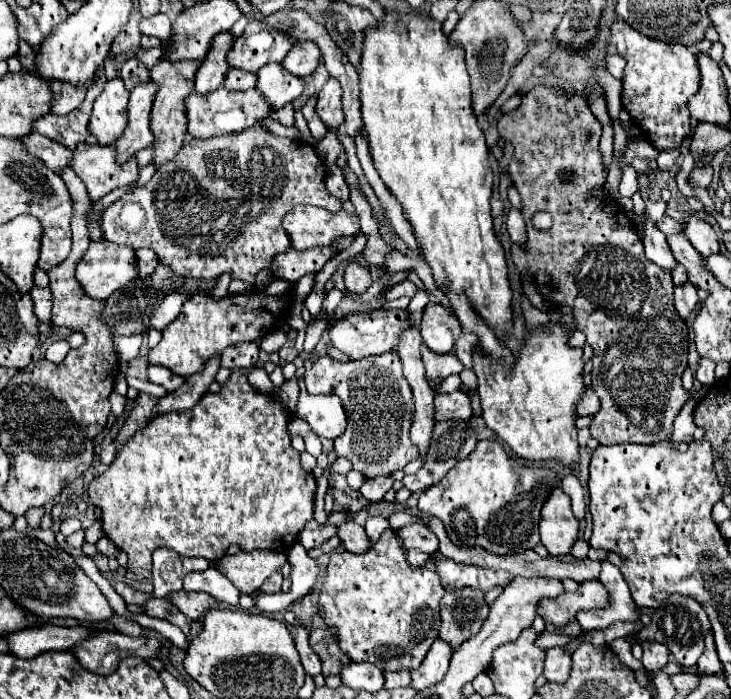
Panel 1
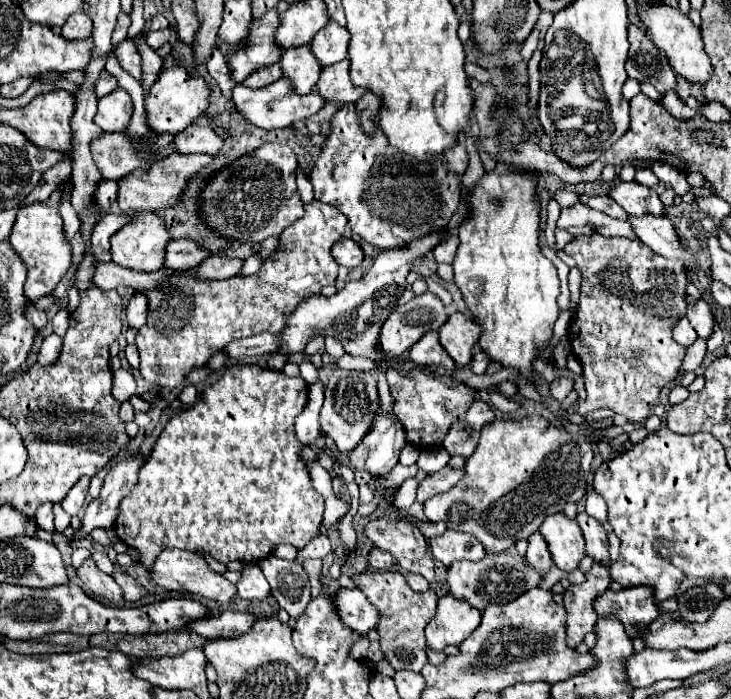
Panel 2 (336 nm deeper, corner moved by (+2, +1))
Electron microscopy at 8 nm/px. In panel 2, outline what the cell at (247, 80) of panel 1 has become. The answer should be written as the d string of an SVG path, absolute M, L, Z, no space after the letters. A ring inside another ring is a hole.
M271 64L271 66L263 66L263 68L255 70L253 74L249 74L249 78L245 78L243 84L249 88L263 88L267 84L277 82L281 76L283 76L283 72L281 72L279 64Z

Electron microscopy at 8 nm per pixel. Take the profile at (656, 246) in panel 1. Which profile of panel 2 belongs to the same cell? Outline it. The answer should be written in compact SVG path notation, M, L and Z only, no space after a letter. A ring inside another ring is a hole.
M705 300L689 302L689 306L687 306L687 318L689 318L691 326L695 328L695 332L699 334L699 338L707 340L713 334L715 318L713 318L711 308L709 308L709 304Z

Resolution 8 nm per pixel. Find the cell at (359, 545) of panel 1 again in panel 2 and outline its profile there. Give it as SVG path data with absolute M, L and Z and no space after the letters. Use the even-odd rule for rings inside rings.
M373 548L369 552L369 566L375 568L375 570L379 570L379 572L387 572L387 570L397 568L399 564L395 564L395 558L391 554L387 554L387 552L379 550L379 548Z

